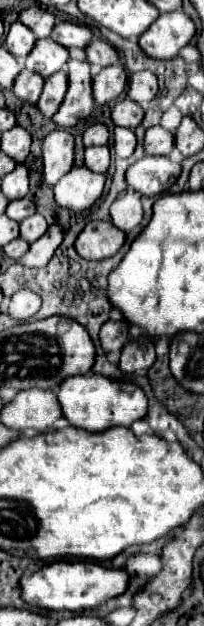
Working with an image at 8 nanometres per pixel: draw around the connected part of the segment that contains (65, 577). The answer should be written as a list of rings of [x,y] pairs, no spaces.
[[[58,560],[34,572],[32,576],[24,576],[20,580],[22,598],[36,608],[46,610],[88,610],[108,602],[110,598],[122,596],[130,584],[130,574],[124,568],[104,568],[92,562],[66,562]]]

